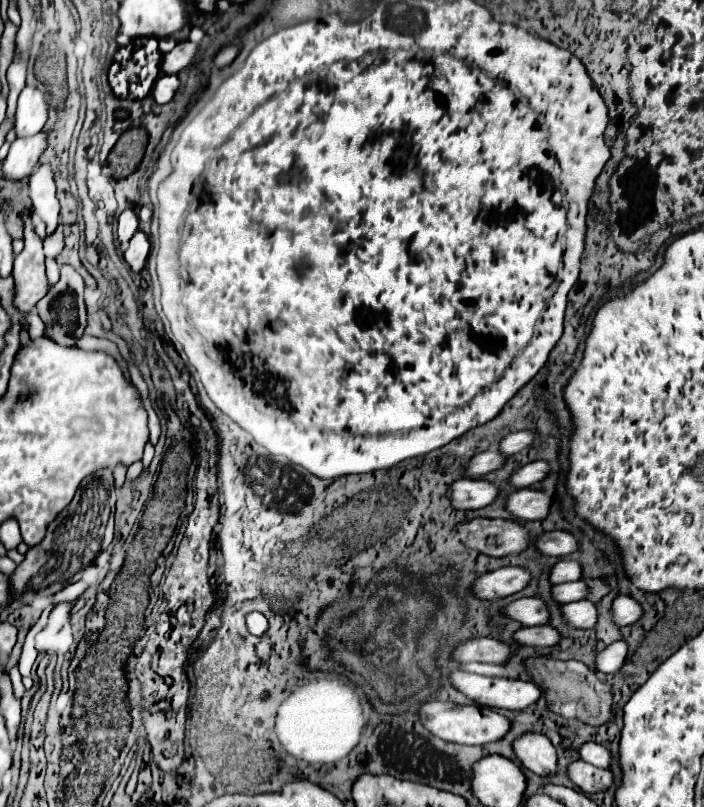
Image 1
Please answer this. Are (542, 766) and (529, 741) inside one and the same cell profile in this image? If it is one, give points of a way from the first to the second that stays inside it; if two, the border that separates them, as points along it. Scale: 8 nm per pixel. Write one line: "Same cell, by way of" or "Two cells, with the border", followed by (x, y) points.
Same cell, by way of (541, 751)

